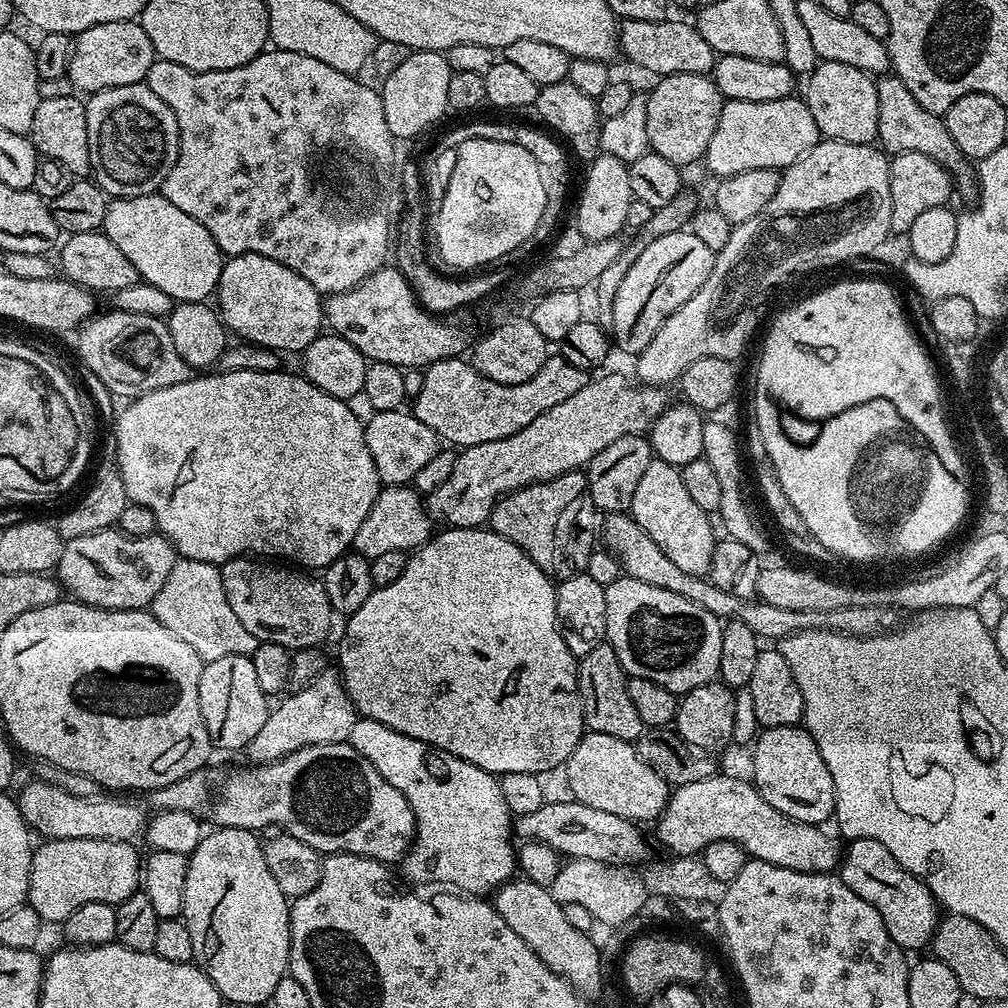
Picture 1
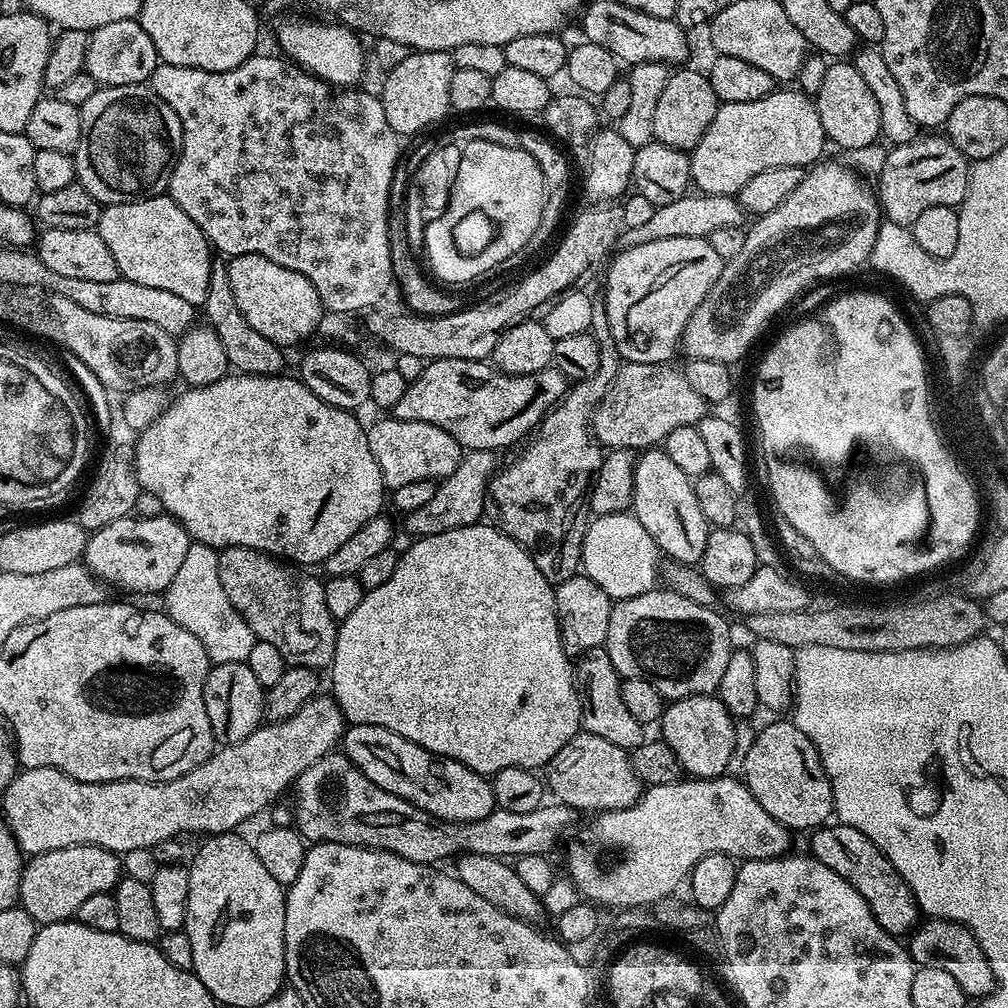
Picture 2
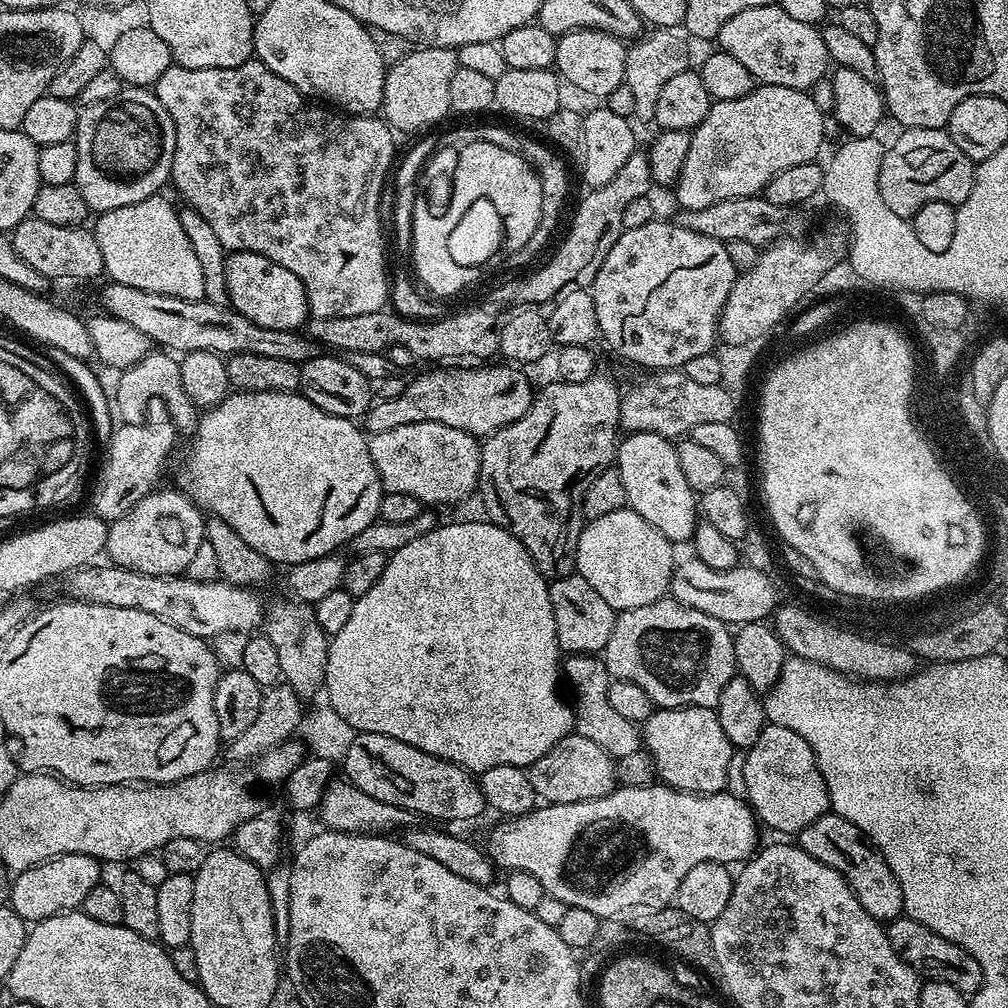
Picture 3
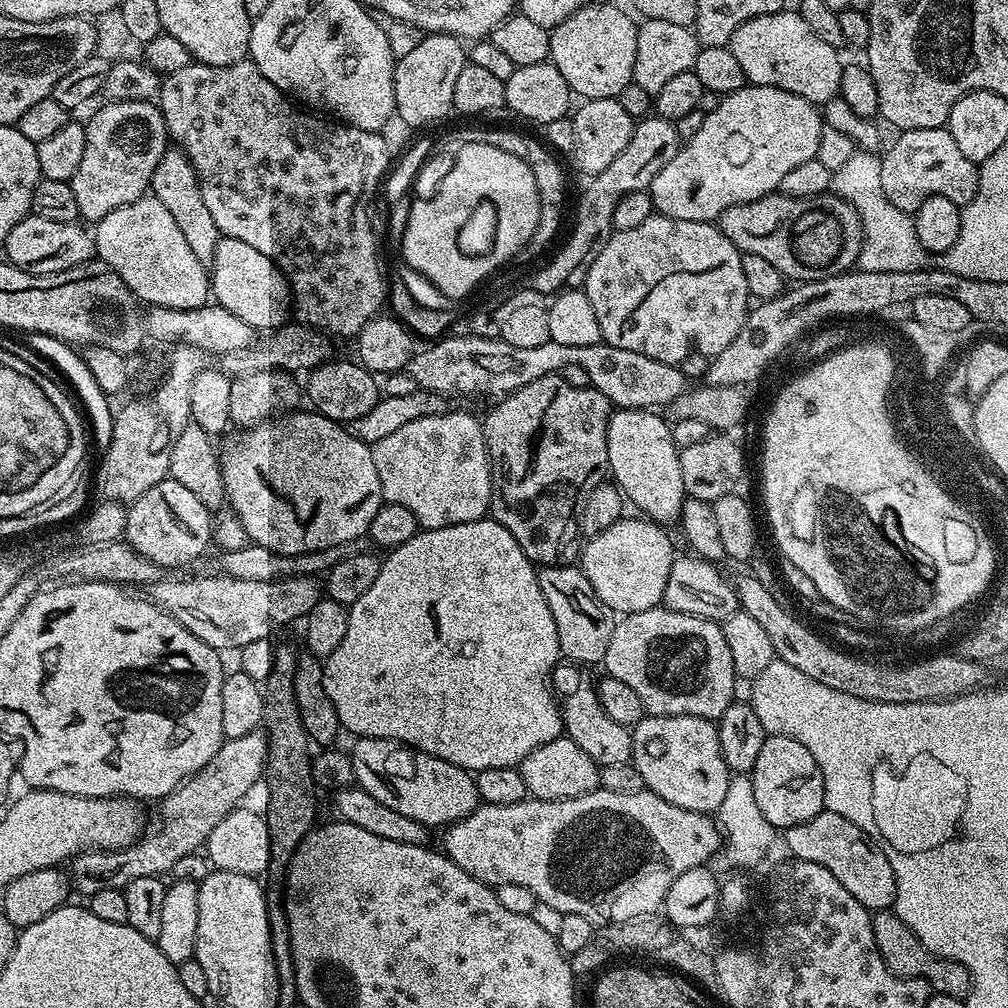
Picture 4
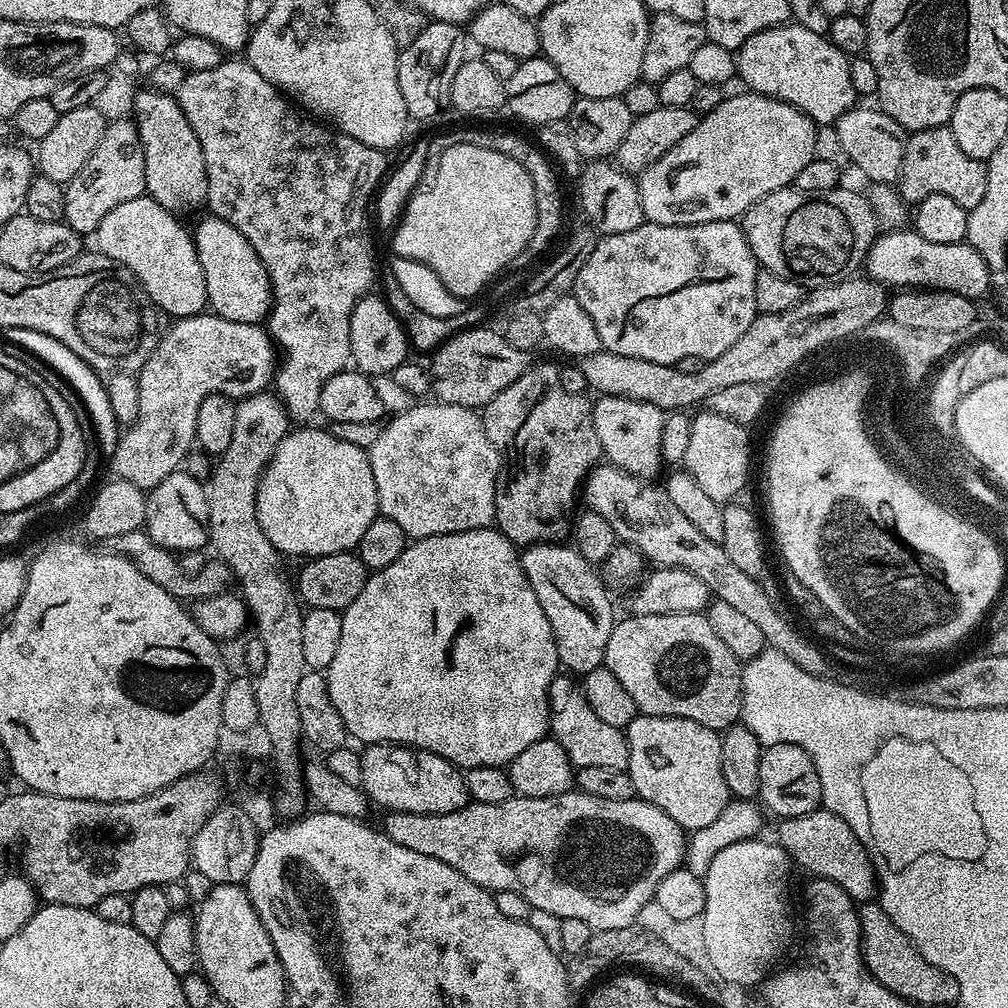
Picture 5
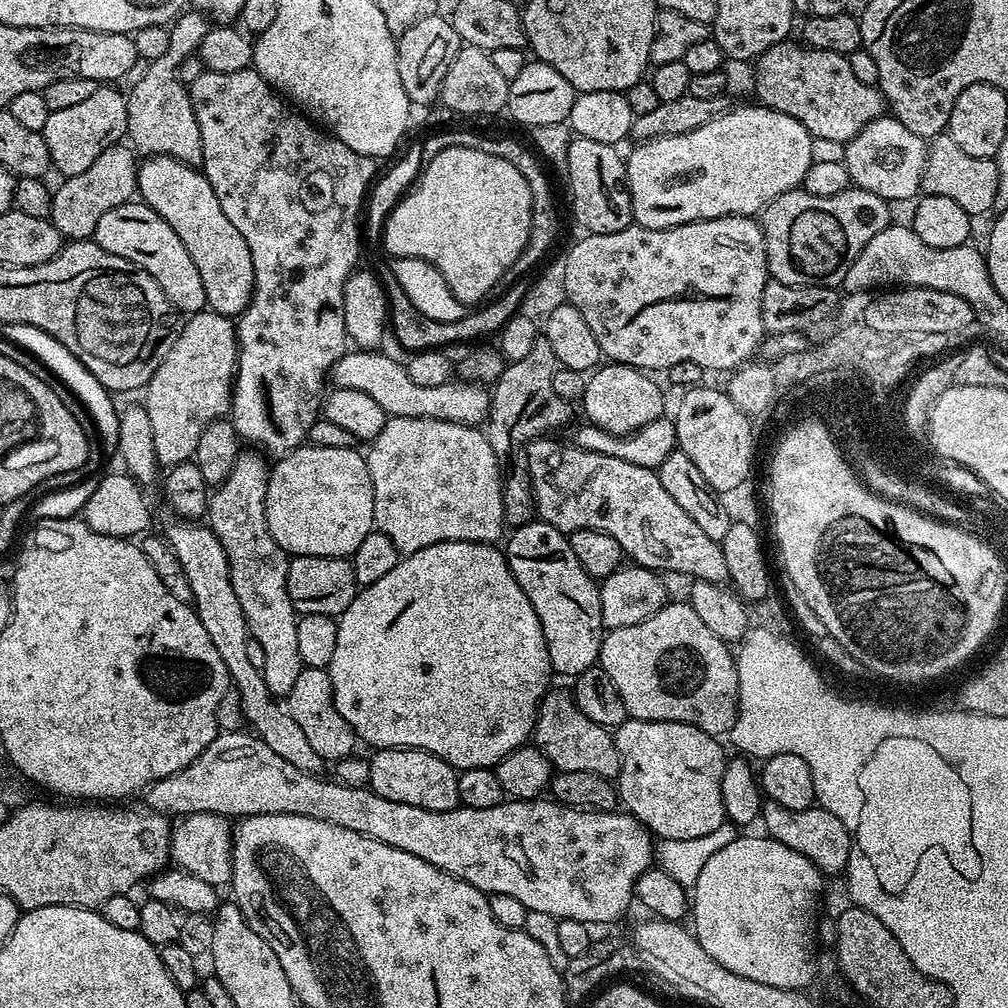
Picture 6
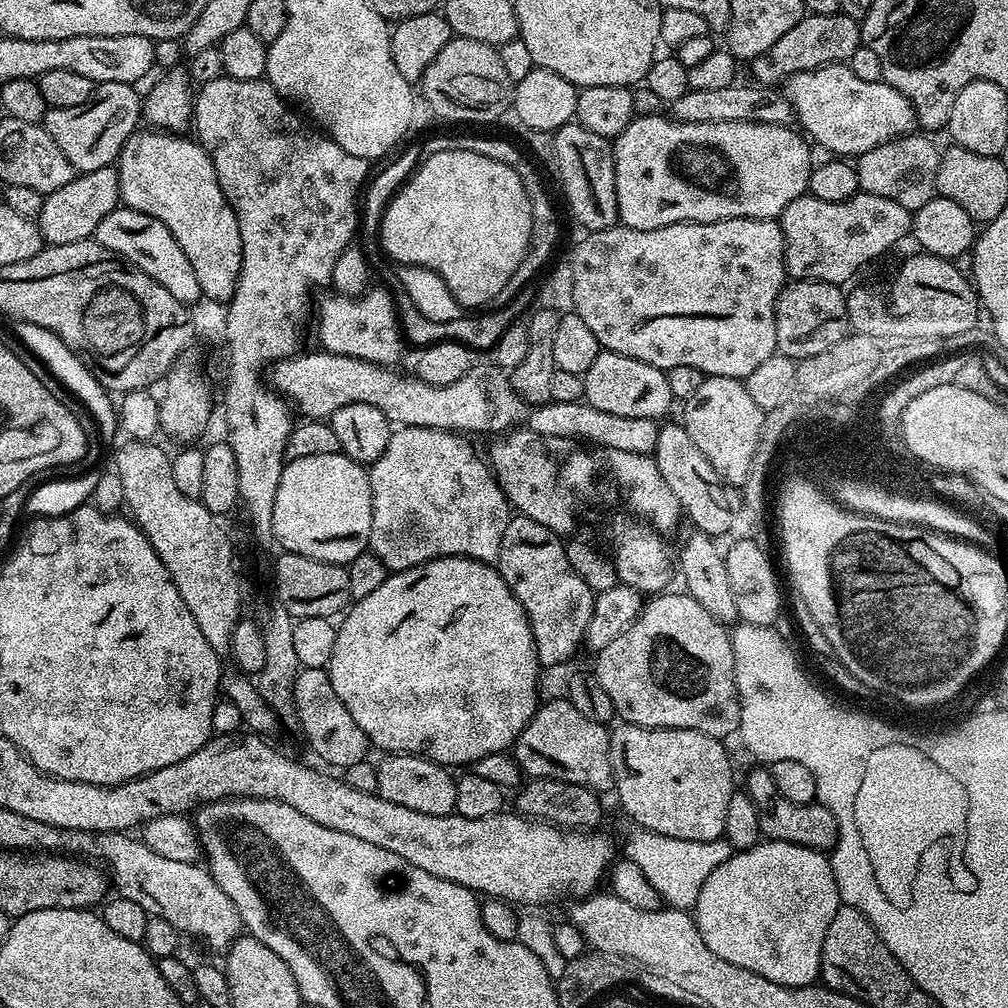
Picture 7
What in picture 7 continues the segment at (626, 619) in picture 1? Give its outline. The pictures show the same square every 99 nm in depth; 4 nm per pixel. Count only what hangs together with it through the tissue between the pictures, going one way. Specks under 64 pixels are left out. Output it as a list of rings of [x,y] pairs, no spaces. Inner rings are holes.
[[[671,592],[653,595],[635,622],[595,657],[596,677],[610,694],[623,723],[643,728],[685,728],[728,738],[740,727],[729,629],[706,614],[692,596]]]

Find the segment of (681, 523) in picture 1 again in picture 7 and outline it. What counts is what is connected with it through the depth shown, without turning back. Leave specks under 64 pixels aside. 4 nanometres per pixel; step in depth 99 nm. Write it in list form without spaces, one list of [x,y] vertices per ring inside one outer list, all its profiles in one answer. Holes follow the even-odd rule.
[[[600,351],[583,378],[584,400],[598,410],[606,410],[606,414],[622,414],[626,418],[664,418],[660,416],[666,415],[668,407],[674,404],[665,369],[626,358],[626,354]]]

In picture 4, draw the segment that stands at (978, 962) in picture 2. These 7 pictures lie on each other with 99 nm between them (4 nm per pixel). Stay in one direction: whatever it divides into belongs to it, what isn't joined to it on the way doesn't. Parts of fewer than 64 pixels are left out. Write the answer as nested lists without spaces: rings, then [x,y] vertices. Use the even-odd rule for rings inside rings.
[[[873,911],[872,929],[874,942],[878,946],[878,954],[882,954],[882,962],[886,962],[886,966],[895,976],[925,980],[933,993],[942,996],[967,997],[968,991],[972,989],[972,979],[966,966],[953,960],[943,960],[933,952],[927,952],[920,945],[920,939],[909,930],[906,922],[902,922],[902,918],[896,916],[895,911]]]

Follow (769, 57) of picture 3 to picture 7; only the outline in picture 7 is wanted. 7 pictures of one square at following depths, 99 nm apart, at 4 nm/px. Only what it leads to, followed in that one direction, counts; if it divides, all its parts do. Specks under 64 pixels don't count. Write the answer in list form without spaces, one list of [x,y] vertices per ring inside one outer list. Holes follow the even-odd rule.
[[[847,63],[827,64],[815,68],[813,72],[796,72],[783,81],[782,91],[790,102],[798,124],[800,120],[799,127],[836,158],[859,158],[866,154],[866,150],[874,150],[874,146],[884,144],[887,140],[897,140],[900,136],[915,133],[918,128],[914,106],[901,92],[883,80],[862,82],[862,78],[855,76],[854,70],[850,70]]]

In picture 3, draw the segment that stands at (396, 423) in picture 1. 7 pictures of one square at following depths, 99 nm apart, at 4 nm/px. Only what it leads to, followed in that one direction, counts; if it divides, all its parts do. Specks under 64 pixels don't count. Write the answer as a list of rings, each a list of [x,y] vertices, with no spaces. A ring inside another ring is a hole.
[[[414,422],[406,426],[394,426],[394,430],[382,430],[375,433],[368,441],[368,449],[370,450],[370,458],[374,462],[374,466],[380,475],[380,487],[384,492],[397,492],[398,494],[411,494],[414,498],[418,498],[421,505],[436,506],[432,504],[456,504],[459,500],[464,500],[471,494],[480,484],[480,444],[477,437],[470,435],[469,432],[456,430],[454,426],[442,426],[442,422]]]

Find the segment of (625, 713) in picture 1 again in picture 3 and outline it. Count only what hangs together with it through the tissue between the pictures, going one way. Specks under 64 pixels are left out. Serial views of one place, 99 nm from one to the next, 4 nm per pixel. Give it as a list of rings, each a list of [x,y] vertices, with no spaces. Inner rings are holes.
[[[568,654],[562,660],[562,676],[572,687],[570,695],[570,707],[574,713],[574,732],[582,738],[590,738],[590,742],[602,746],[607,756],[616,760],[626,758],[626,754],[634,754],[641,751],[642,732],[637,725],[626,722],[610,706],[610,694],[608,693],[608,667],[603,659],[596,654]]]

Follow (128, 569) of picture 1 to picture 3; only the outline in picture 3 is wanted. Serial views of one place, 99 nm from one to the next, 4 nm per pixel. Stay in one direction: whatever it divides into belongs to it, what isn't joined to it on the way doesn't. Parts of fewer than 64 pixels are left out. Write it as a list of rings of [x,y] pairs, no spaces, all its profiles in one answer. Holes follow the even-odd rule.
[[[161,487],[154,490],[142,502],[135,504],[122,518],[111,521],[108,526],[108,546],[106,556],[111,563],[119,568],[129,568],[142,574],[154,574],[155,576],[179,576],[187,573],[194,553],[198,546],[205,541],[205,513],[192,503],[192,497],[183,491],[171,492],[170,489]]]

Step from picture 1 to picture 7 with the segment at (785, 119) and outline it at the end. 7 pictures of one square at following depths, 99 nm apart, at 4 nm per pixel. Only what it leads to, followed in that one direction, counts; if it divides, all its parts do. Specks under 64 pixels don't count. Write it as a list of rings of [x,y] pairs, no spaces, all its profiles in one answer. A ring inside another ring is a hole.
[[[636,116],[614,138],[614,186],[623,227],[658,230],[671,224],[709,224],[734,218],[776,220],[794,198],[808,192],[808,173],[814,159],[808,153],[809,141],[795,127],[758,122],[682,122],[665,116]]]

